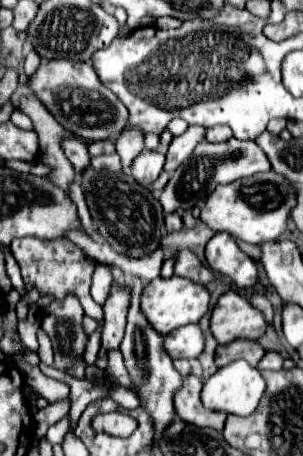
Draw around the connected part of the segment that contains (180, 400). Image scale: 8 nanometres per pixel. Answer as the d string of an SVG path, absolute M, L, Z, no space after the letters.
M191 373L185 379L183 387L175 393L175 411L177 411L179 419L183 419L185 423L223 431L227 415L221 411L211 411L211 409L203 407L201 399L199 399L201 387L203 387L203 381Z

